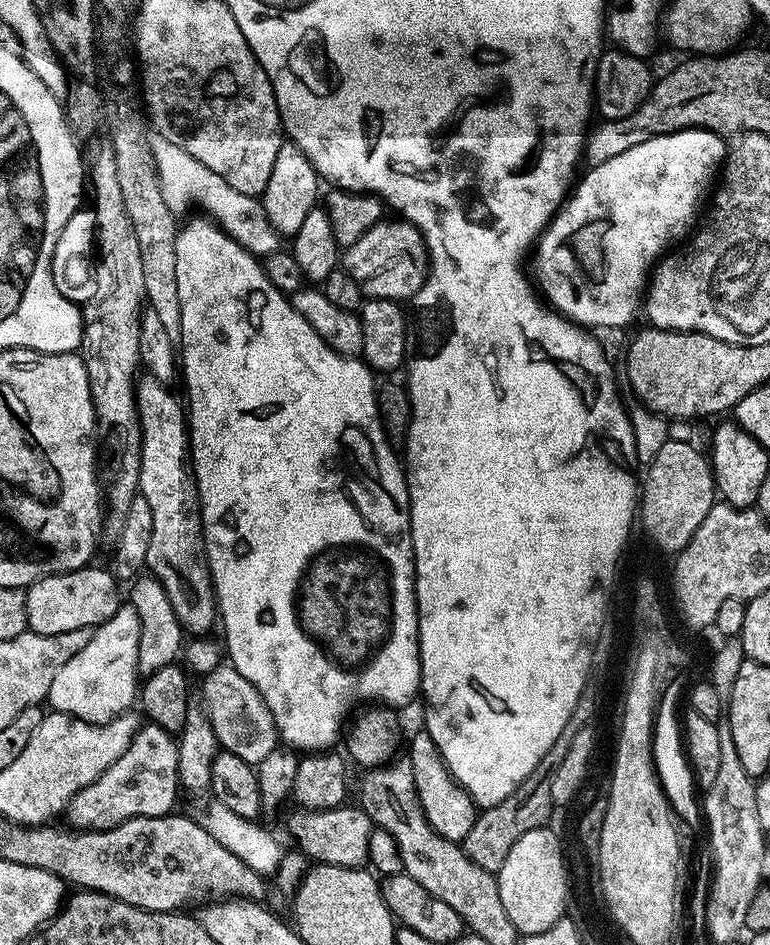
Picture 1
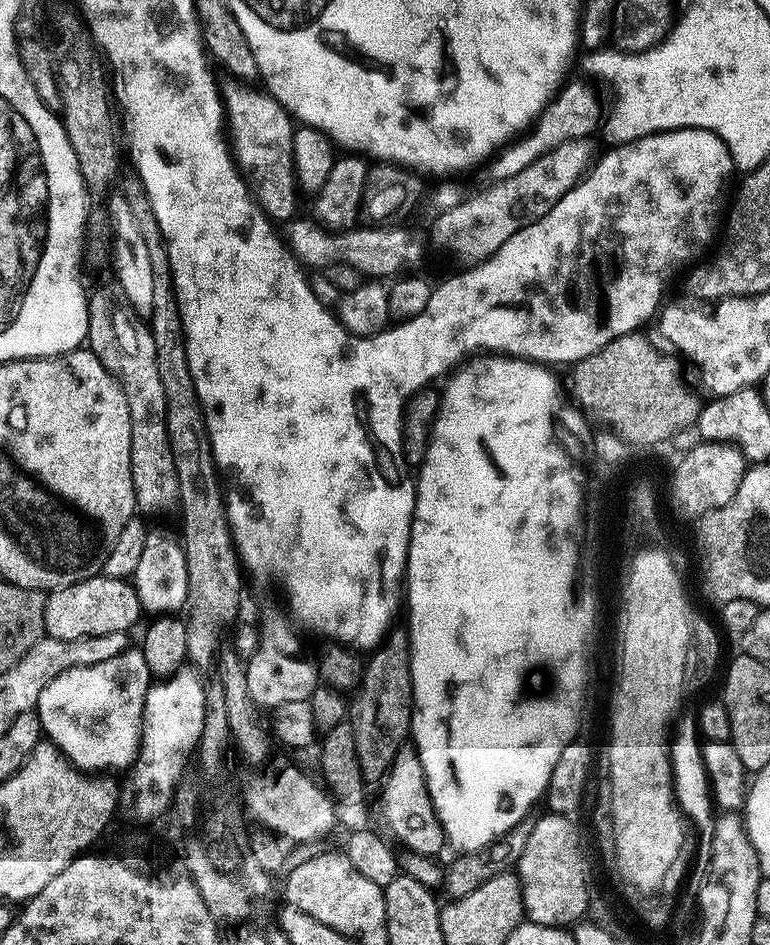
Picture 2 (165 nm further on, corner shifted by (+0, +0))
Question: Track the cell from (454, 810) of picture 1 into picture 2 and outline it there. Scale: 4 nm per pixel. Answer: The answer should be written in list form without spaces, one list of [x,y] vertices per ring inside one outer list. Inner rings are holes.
[[[411,743],[401,744],[396,756],[388,767],[388,774],[383,781],[384,788],[384,818],[389,828],[404,846],[411,852],[423,856],[439,857],[439,852],[446,848],[446,837],[440,819],[436,816],[436,807],[426,786],[426,774],[422,770],[420,755],[416,753]]]

